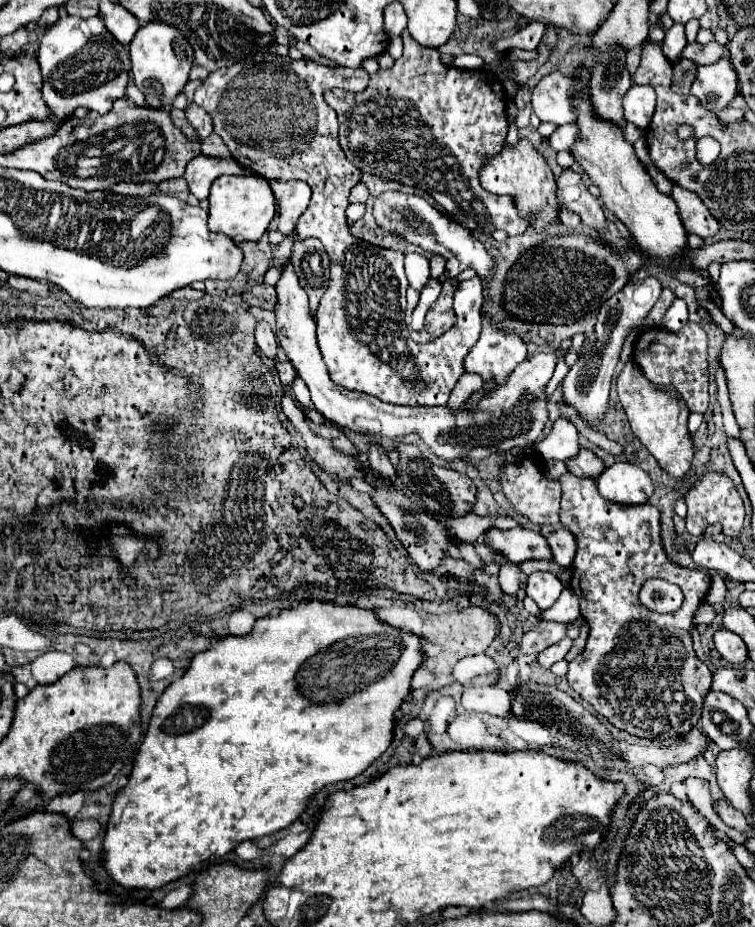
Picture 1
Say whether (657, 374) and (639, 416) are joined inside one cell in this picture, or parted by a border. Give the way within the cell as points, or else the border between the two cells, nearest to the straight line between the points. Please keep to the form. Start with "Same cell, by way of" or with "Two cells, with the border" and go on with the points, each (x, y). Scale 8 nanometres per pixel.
Two cells, with the border (633, 360), (640, 366), (644, 376), (655, 387), (672, 387), (676, 389), (676, 392), (682, 395), (684, 402), (688, 406)

